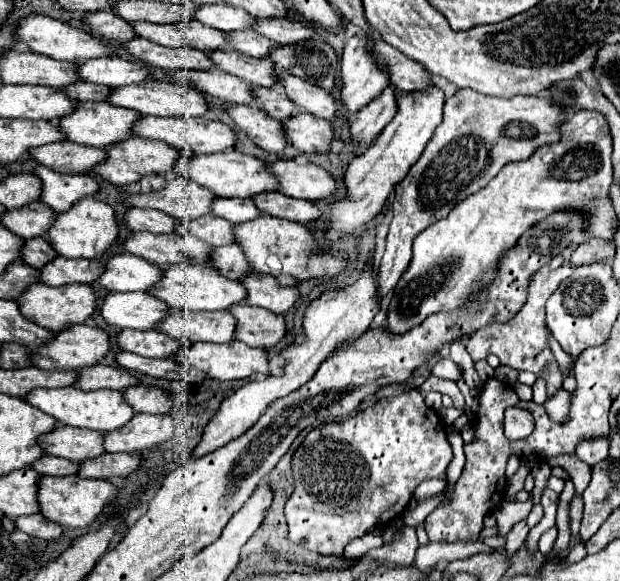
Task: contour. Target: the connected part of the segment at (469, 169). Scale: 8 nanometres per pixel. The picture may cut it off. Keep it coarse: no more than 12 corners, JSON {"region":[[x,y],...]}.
{"region":[[459,89],[395,187],[385,297],[417,233],[559,141],[549,97]]}

